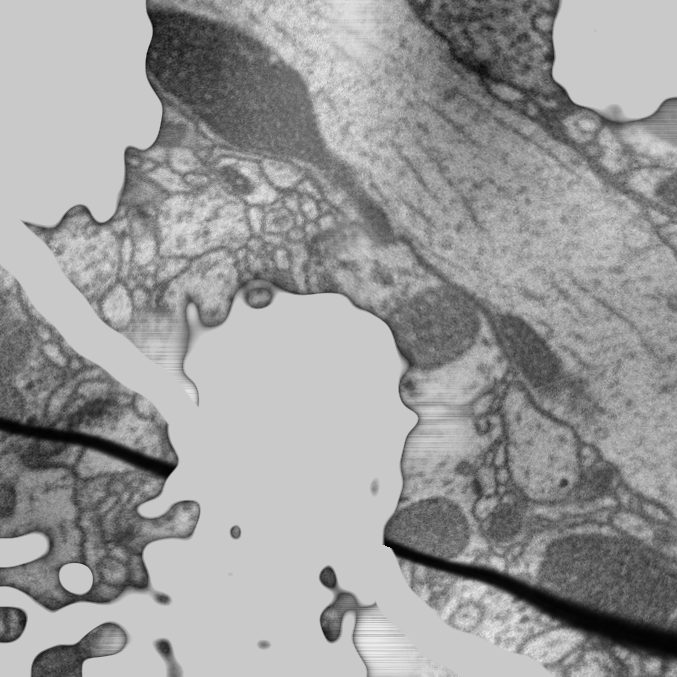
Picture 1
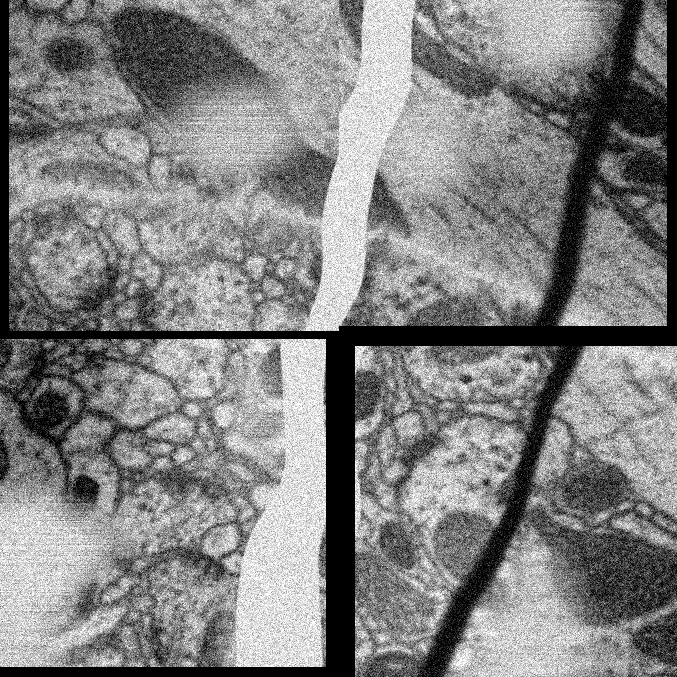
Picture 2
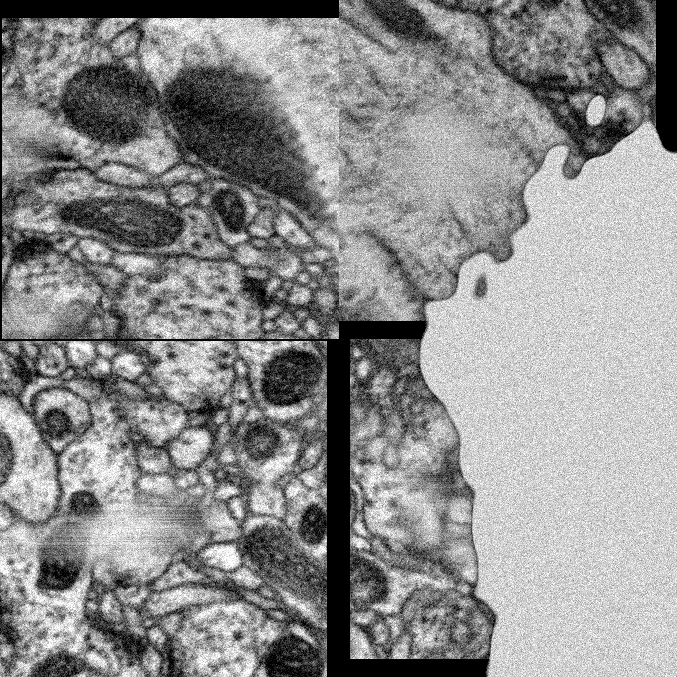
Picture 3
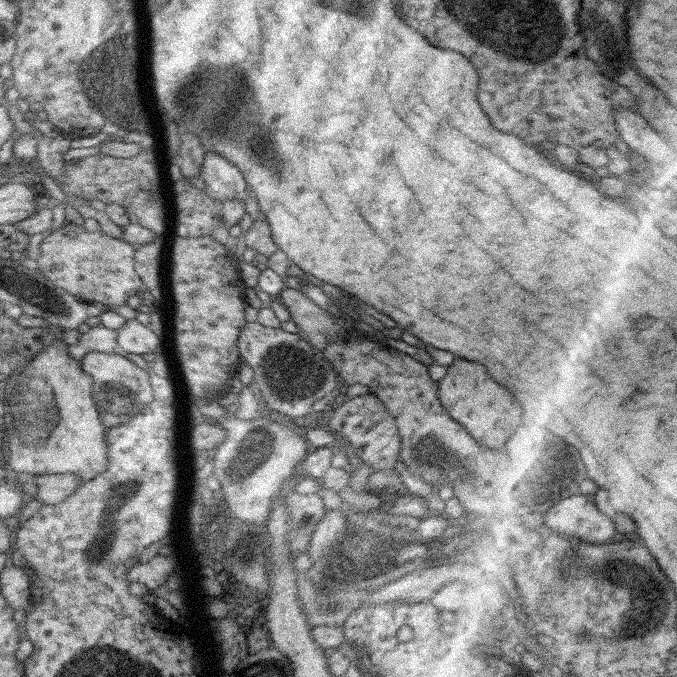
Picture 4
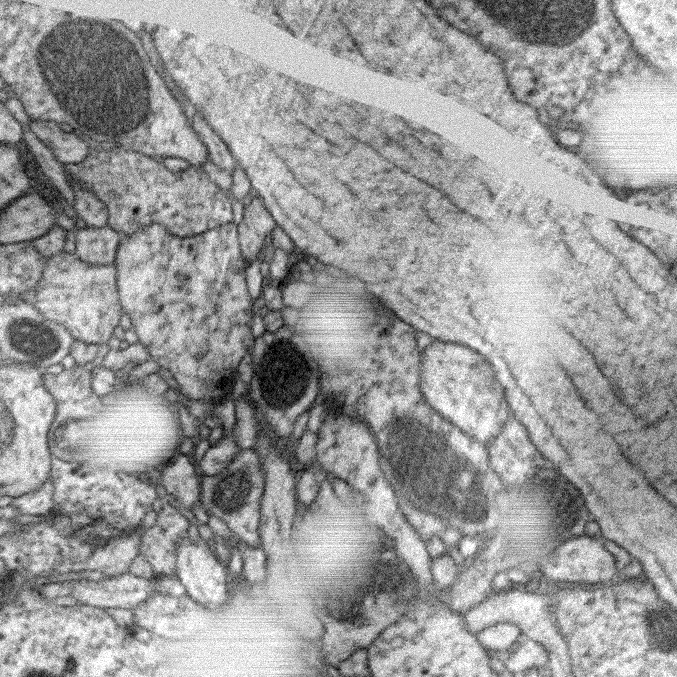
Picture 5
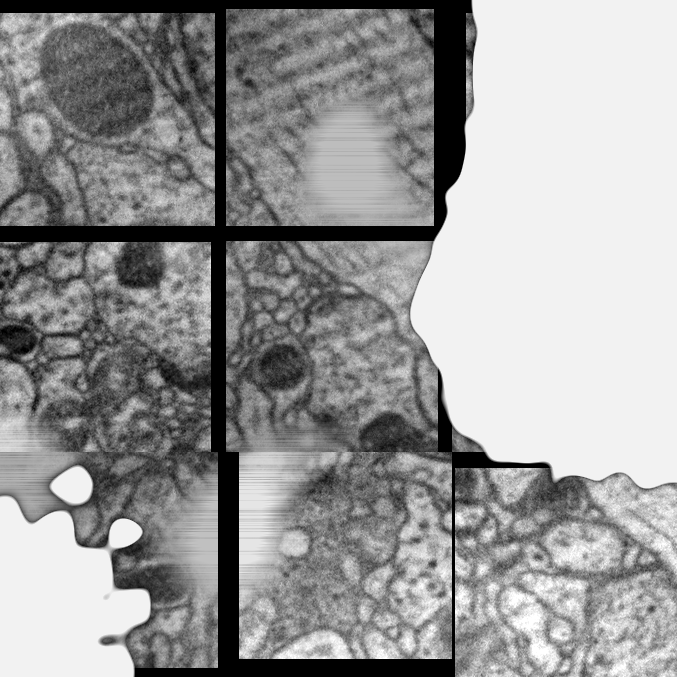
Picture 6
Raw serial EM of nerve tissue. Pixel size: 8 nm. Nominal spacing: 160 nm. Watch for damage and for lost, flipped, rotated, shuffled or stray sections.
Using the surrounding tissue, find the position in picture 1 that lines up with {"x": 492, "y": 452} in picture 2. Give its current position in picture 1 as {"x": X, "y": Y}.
{"x": 465, "y": 450}

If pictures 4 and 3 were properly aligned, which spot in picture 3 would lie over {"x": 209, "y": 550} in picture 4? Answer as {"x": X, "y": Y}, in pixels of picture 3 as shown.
{"x": 229, "y": 544}

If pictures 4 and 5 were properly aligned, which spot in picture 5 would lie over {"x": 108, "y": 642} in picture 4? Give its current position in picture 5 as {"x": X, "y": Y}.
{"x": 70, "y": 645}

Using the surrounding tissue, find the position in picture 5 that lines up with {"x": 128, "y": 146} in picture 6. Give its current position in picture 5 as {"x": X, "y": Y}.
{"x": 130, "y": 138}

